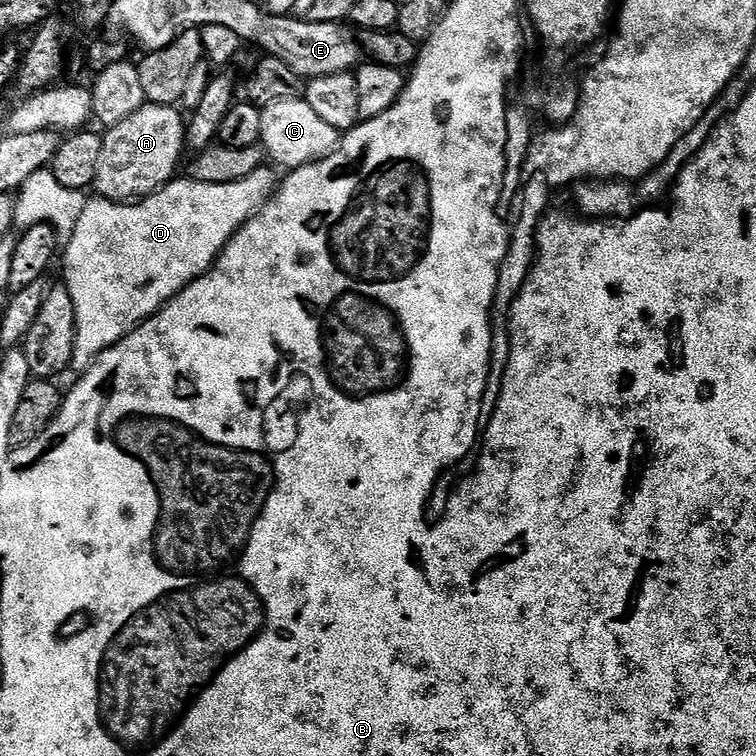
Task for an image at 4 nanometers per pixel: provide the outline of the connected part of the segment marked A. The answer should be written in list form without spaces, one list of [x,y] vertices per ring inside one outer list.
[[[145,103],[126,122],[103,133],[102,158],[98,158],[95,191],[105,200],[135,202],[153,196],[177,175],[180,155],[185,155],[185,117],[179,107],[171,104]]]

